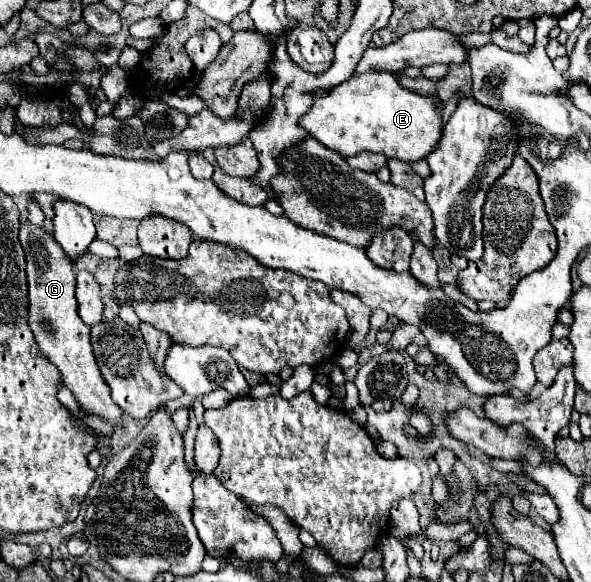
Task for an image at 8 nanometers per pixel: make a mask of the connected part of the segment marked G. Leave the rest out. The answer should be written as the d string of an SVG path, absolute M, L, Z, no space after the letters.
M23 221L19 227L19 241L27 255L27 281L29 281L29 327L39 343L41 353L61 371L65 387L77 397L87 413L119 425L121 409L113 403L109 385L103 381L91 349L91 329L77 315L75 299L75 269L67 261L59 243L43 227Z

